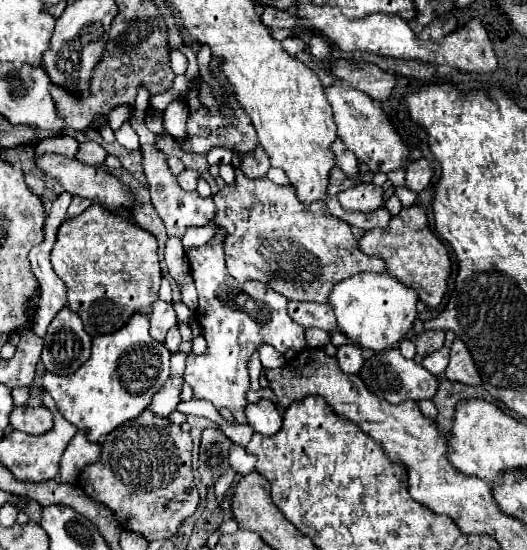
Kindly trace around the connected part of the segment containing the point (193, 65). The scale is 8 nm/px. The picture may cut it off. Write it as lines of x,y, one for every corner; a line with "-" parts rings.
182,46
179,51
188,59
188,68
185,76
192,81
199,75
196,53
189,46

